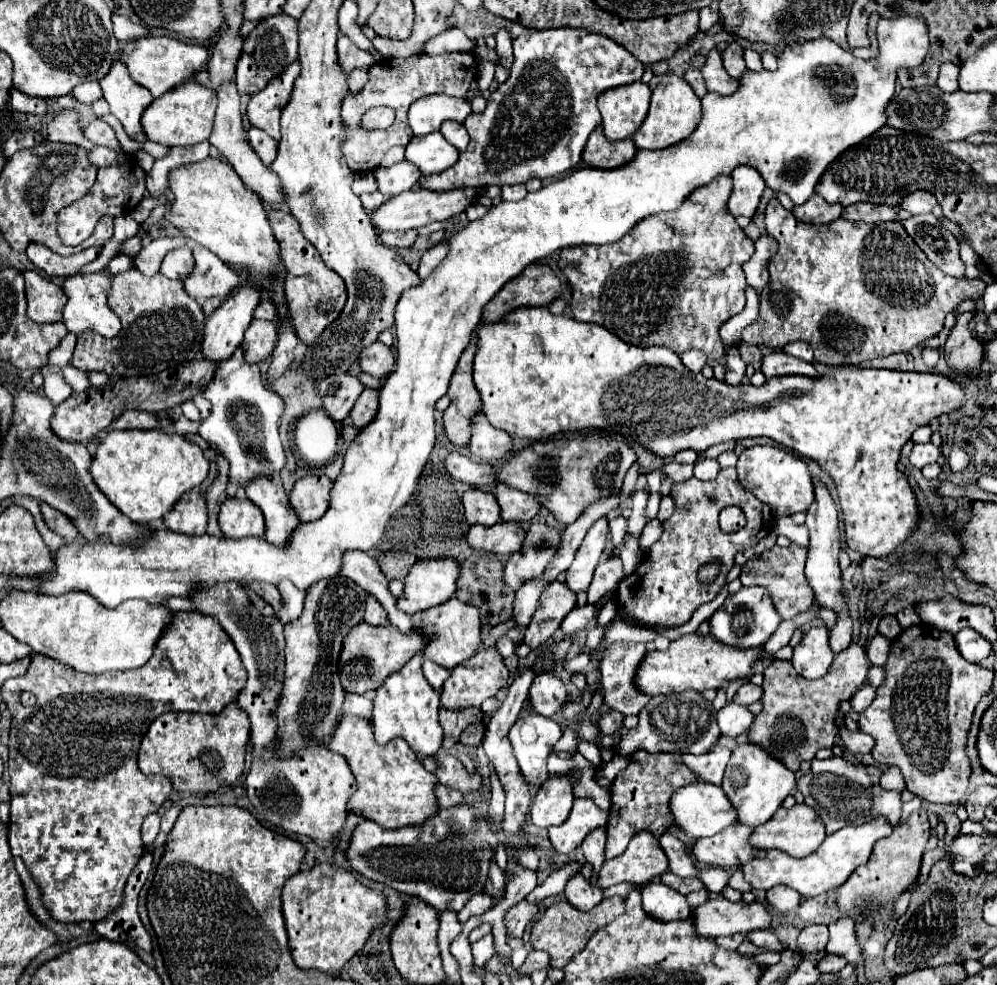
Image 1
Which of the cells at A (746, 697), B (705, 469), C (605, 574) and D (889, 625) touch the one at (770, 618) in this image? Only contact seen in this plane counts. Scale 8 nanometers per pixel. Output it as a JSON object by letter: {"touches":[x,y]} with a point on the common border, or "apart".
{"A":"apart","B":"apart","C":"apart","D":"apart"}

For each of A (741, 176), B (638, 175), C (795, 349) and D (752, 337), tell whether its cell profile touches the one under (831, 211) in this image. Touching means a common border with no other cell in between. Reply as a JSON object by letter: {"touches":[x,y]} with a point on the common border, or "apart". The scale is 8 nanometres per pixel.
{"A":"apart","B":{"touches":[806,200]},"C":"apart","D":{"touches":[811,223]}}

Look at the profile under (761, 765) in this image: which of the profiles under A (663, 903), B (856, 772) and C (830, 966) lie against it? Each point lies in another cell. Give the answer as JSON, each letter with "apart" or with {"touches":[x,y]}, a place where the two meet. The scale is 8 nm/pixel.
{"A":"apart","B":{"touches":[795,781]},"C":"apart"}

